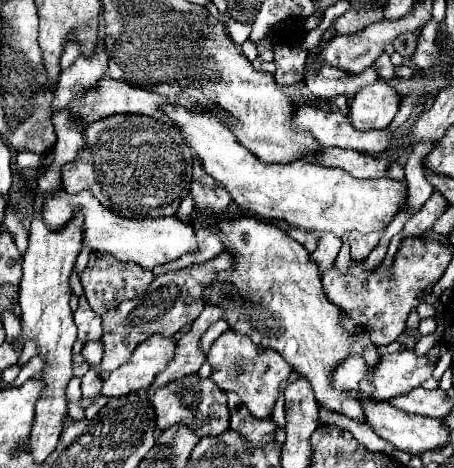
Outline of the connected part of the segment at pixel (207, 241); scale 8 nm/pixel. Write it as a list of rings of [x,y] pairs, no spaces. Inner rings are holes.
[[[198,228],[196,230],[196,236],[198,236],[198,252],[196,254],[186,254],[182,256],[180,260],[176,262],[170,262],[170,264],[164,264],[164,266],[158,266],[154,268],[154,276],[160,276],[168,270],[176,270],[176,268],[184,268],[184,266],[190,266],[190,264],[204,264],[206,260],[212,260],[216,258],[218,254],[224,252],[224,244],[222,244],[222,236],[218,236],[218,232],[210,230],[210,228]]]

